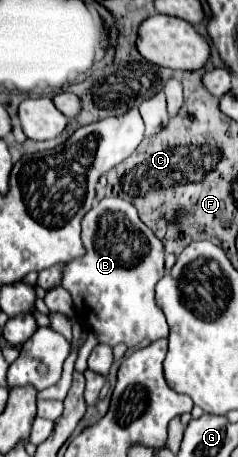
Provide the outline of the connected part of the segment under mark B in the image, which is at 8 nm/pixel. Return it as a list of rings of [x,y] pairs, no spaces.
[[[121,197],[101,199],[91,211],[87,211],[81,221],[81,241],[87,253],[65,265],[61,273],[61,287],[71,293],[75,317],[83,323],[83,327],[91,327],[91,331],[97,335],[97,341],[109,347],[115,347],[117,343],[137,347],[143,339],[167,339],[167,319],[163,311],[155,305],[155,285],[165,273],[165,251],[163,243],[155,237],[155,233],[139,219],[137,209]]]

